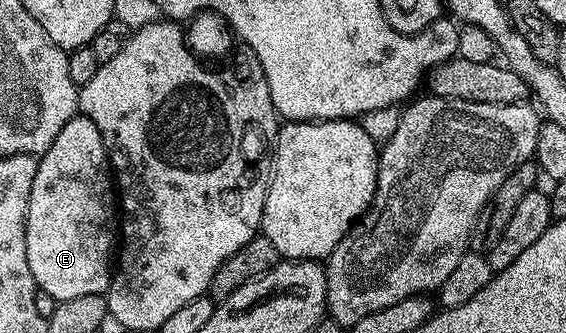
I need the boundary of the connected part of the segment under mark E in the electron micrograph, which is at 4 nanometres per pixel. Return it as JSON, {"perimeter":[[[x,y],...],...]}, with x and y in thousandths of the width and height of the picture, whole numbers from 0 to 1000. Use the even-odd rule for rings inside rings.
{"perimeter":[[[154,351],[118,360],[118,372],[111,372],[111,396],[97,408],[97,432],[90,432],[90,444],[83,444],[83,456],[67,477],[55,601],[49,604],[44,730],[49,802],[55,805],[55,829],[65,844],[65,865],[85,877],[101,910],[125,901],[131,889],[186,883],[193,850],[200,844],[196,790],[203,775],[208,715],[210,631],[203,616],[203,547],[196,532],[182,408]]]}

